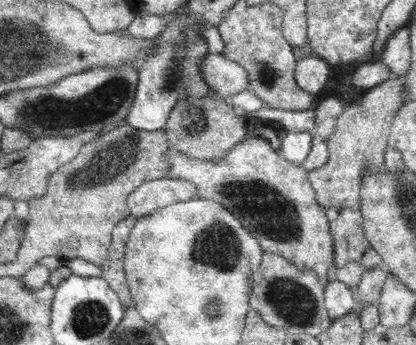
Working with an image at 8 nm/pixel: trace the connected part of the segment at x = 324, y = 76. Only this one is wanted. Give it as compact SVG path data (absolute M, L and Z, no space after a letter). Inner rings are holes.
M304 55L296 62L295 80L298 86L313 96L319 94L331 78L331 65L319 55Z

